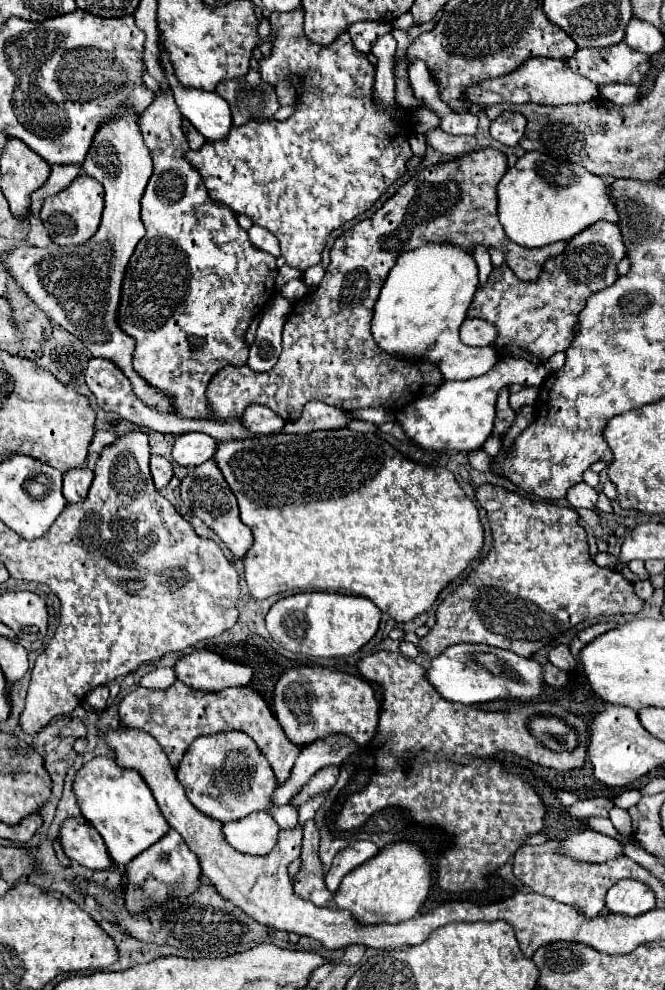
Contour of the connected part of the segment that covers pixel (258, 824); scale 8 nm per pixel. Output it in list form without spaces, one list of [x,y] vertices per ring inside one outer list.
[[[253,811],[239,821],[223,825],[225,841],[247,855],[267,855],[277,843],[277,833],[279,825],[263,811]]]

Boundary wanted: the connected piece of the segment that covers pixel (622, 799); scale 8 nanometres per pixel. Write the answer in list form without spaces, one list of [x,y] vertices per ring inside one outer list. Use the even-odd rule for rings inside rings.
[[[627,789],[627,791],[623,791],[623,793],[615,799],[615,805],[617,805],[617,807],[623,807],[623,809],[629,809],[629,807],[637,805],[641,797],[643,797],[643,795],[641,795],[639,789]]]

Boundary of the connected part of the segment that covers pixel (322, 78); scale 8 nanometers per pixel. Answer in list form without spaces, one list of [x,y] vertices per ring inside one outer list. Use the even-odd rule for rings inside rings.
[[[301,9],[271,13],[269,23],[273,49],[259,59],[259,73],[271,85],[281,79],[293,83],[295,77],[297,103],[293,115],[281,123],[253,120],[239,127],[232,125],[227,139],[206,141],[199,151],[187,151],[185,159],[201,173],[211,199],[269,229],[279,239],[281,257],[285,257],[287,265],[305,271],[321,261],[321,251],[333,229],[367,211],[405,173],[405,163],[413,155],[409,137],[415,129],[411,121],[397,125],[389,113],[379,113],[381,109],[377,109],[377,99],[373,97],[375,67],[369,63],[367,53],[353,47],[349,33],[341,33],[329,47],[313,45],[303,35]]]

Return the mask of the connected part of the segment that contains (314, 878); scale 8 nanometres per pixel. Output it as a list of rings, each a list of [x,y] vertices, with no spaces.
[[[313,821],[305,823],[303,829],[303,849],[301,849],[301,869],[293,879],[295,895],[311,901],[317,907],[331,907],[333,893],[325,887],[323,881],[323,863],[317,853],[319,847],[319,829]]]

